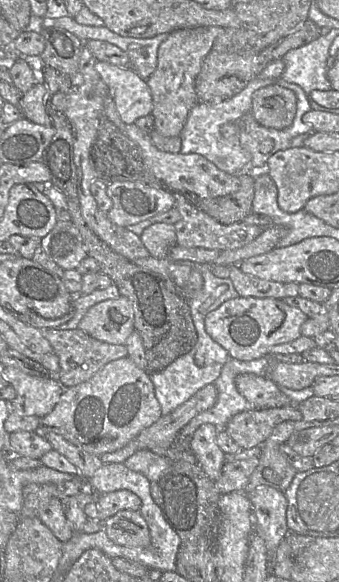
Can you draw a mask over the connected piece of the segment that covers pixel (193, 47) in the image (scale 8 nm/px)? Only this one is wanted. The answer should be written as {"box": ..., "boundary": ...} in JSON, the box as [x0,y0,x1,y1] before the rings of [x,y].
{"box":[146,26,224,137],"boundary":[[[219,26],[177,29],[170,32],[159,48],[158,62],[153,74],[146,80],[151,91],[154,130],[165,137],[180,136],[190,110],[199,102],[195,80],[204,58],[210,53],[224,28]]]}

